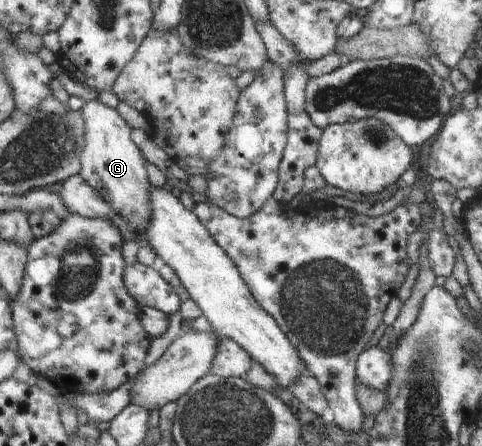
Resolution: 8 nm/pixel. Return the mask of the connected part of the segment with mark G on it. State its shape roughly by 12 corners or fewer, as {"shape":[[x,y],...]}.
{"shape":[[87,102],[79,175],[138,234],[146,160],[114,107]]}

